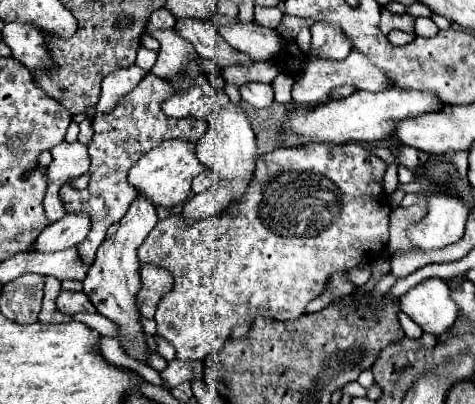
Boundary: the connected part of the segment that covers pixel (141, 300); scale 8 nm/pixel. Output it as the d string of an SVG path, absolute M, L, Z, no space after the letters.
M144 266L140 272L142 272L142 288L136 294L136 304L144 318L154 318L158 302L174 286L174 278L170 272L156 266L148 266L148 268Z

